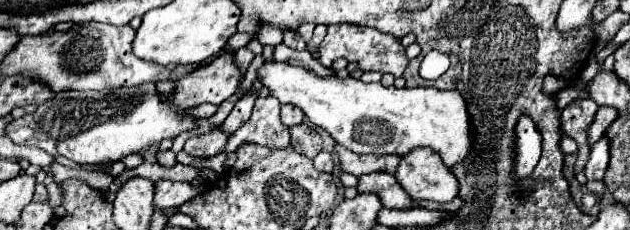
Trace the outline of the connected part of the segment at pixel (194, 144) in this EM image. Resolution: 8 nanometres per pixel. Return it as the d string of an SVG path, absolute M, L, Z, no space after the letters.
M215 129L211 135L195 135L187 139L183 151L193 157L213 157L223 151L227 141L227 135L223 135L219 129Z

